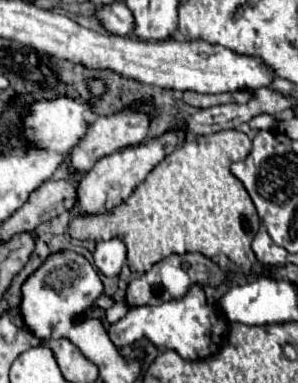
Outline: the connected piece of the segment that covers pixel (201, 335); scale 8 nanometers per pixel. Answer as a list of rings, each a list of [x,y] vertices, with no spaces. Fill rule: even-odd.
[[[192,285],[182,299],[172,299],[162,305],[146,305],[130,309],[126,317],[108,325],[108,335],[114,345],[126,347],[134,341],[148,337],[160,351],[174,349],[182,359],[204,359],[214,355],[228,335],[228,321],[210,305],[200,285]]]

